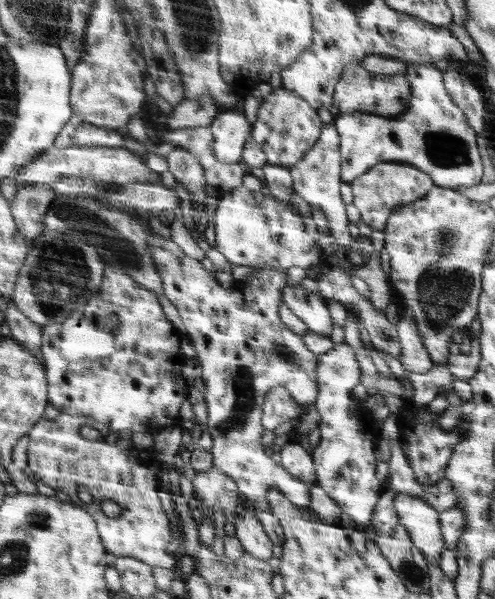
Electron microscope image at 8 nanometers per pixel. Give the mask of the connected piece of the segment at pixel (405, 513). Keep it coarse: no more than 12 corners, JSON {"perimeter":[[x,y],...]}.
{"perimeter":[[395,494],[398,524],[409,529],[426,562],[446,549],[440,512],[419,497]]}

